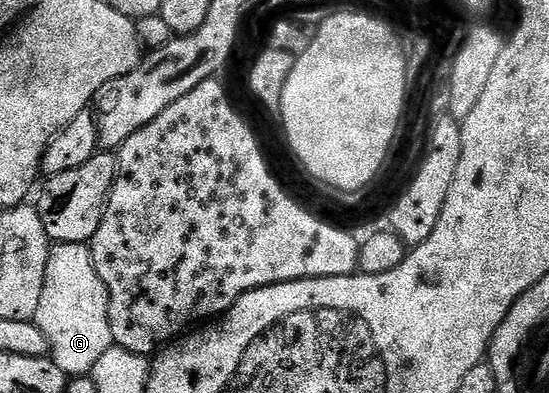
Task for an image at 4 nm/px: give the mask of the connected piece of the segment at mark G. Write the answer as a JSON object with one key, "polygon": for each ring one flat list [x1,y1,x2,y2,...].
{"polygon":[[54,243,44,269,40,303,32,320,50,346,49,358,68,377,86,377,101,355,114,346,108,321,108,289,96,273,92,253,85,243]]}

